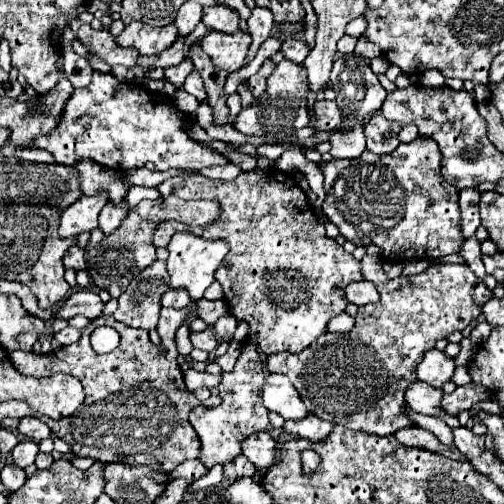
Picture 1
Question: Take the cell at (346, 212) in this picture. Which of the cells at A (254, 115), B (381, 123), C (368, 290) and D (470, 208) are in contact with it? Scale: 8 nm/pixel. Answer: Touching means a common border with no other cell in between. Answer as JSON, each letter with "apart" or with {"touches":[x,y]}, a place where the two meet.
{"A":"apart","B":{"touches":[382,154]},"C":"apart","D":{"touches":[461,216]}}

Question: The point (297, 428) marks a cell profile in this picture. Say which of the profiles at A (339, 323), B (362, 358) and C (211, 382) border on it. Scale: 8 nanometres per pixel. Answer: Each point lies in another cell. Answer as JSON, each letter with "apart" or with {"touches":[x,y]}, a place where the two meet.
{"A":"apart","B":{"touches":[321,418]},"C":"apart"}

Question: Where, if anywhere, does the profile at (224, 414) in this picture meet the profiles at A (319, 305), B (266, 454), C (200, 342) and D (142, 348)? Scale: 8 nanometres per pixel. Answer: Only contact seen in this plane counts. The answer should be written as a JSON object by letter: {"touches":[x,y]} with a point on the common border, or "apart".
{"A":{"touches":[257,346]},"B":{"touches":[246,437]},"C":"apart","D":{"touches":[195,430]}}

